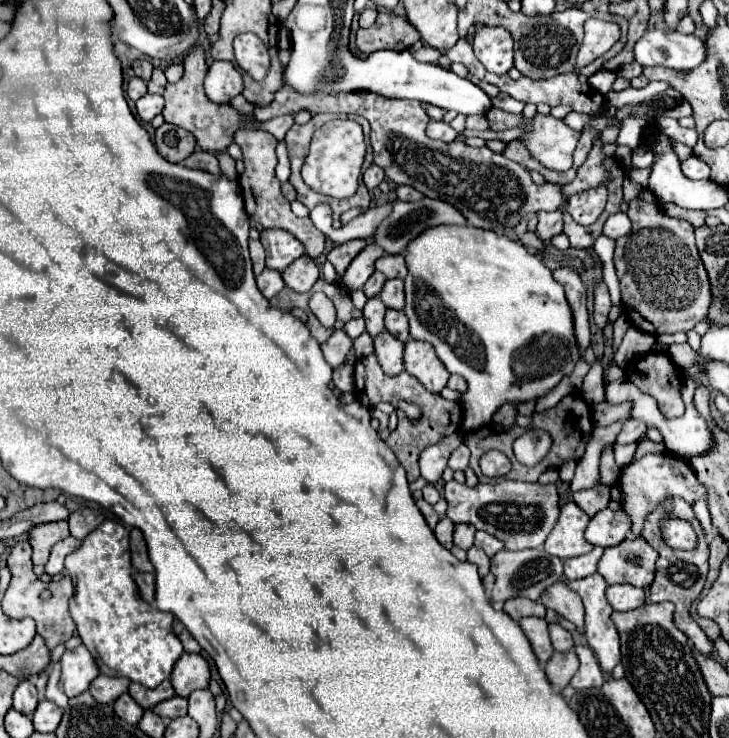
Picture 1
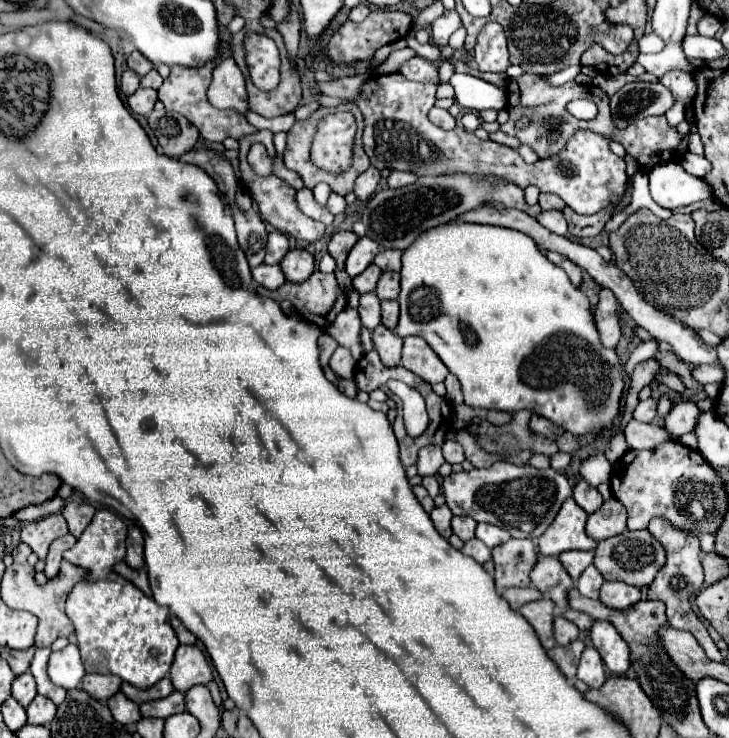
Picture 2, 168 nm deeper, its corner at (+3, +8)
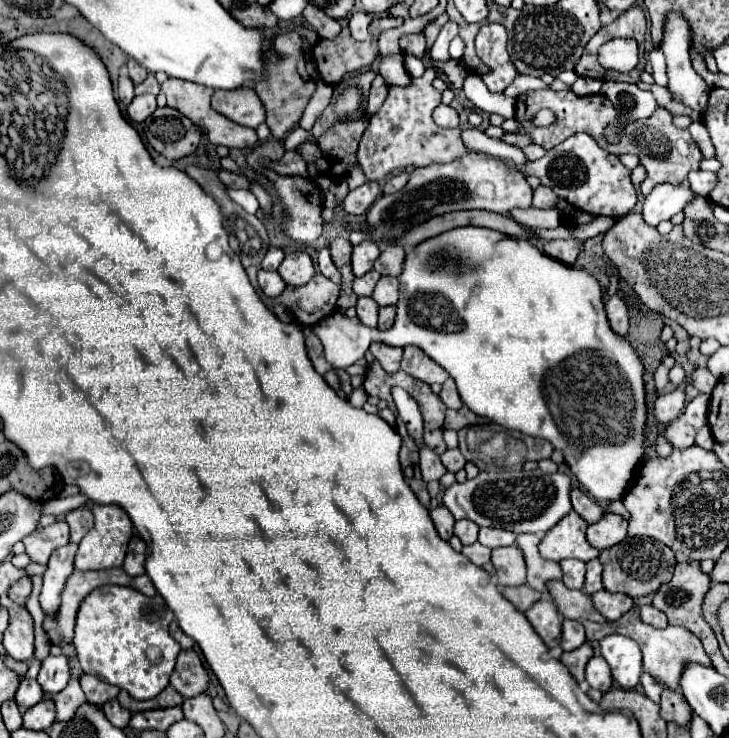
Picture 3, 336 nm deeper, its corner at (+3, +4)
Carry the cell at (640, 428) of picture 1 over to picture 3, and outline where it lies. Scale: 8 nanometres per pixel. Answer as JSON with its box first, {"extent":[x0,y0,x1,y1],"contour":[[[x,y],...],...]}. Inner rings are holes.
{"extent":[654,391,684,423],"contour":[[[670,391],[670,393],[662,393],[658,395],[656,403],[654,403],[654,417],[658,423],[670,423],[674,421],[684,409],[684,391]]]}

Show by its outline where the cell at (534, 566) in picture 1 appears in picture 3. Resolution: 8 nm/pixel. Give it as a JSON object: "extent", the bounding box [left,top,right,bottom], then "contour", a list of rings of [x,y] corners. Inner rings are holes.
{"extent":[492,545,526,587],"contour":[[[516,545],[494,549],[492,563],[496,567],[496,577],[502,587],[518,587],[526,583],[524,555]]]}

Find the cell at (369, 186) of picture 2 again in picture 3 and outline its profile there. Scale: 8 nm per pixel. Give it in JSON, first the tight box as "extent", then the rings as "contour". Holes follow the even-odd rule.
{"extent":[342,181,380,215],"contour":[[[366,181],[364,185],[360,185],[358,189],[350,191],[342,203],[342,207],[346,209],[346,213],[352,213],[352,215],[364,215],[370,205],[378,199],[380,195],[380,187],[378,183],[370,183]]]}

